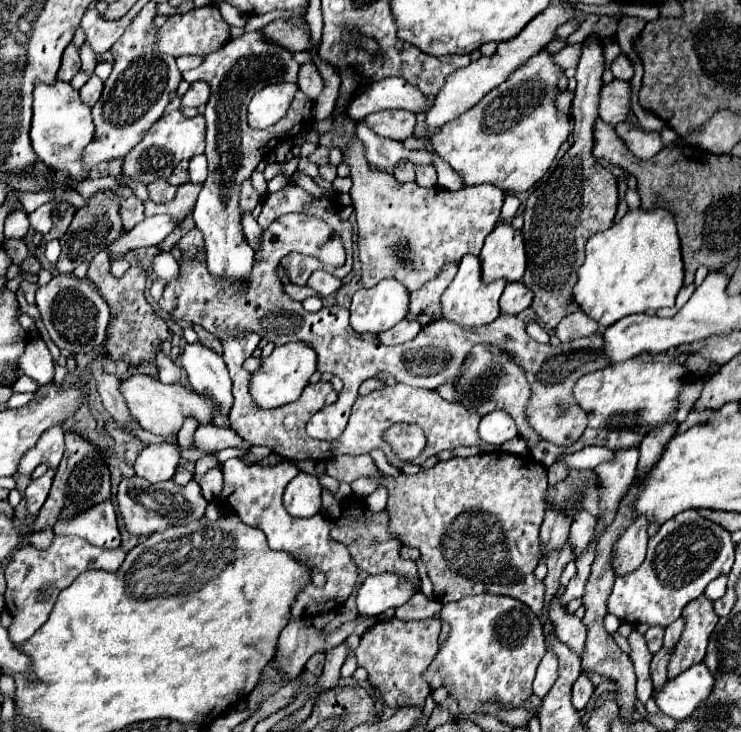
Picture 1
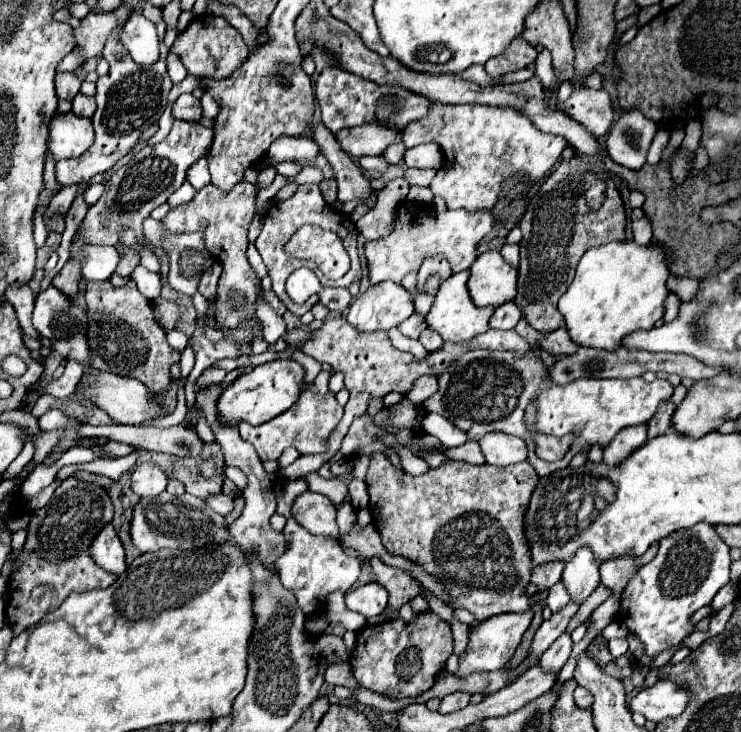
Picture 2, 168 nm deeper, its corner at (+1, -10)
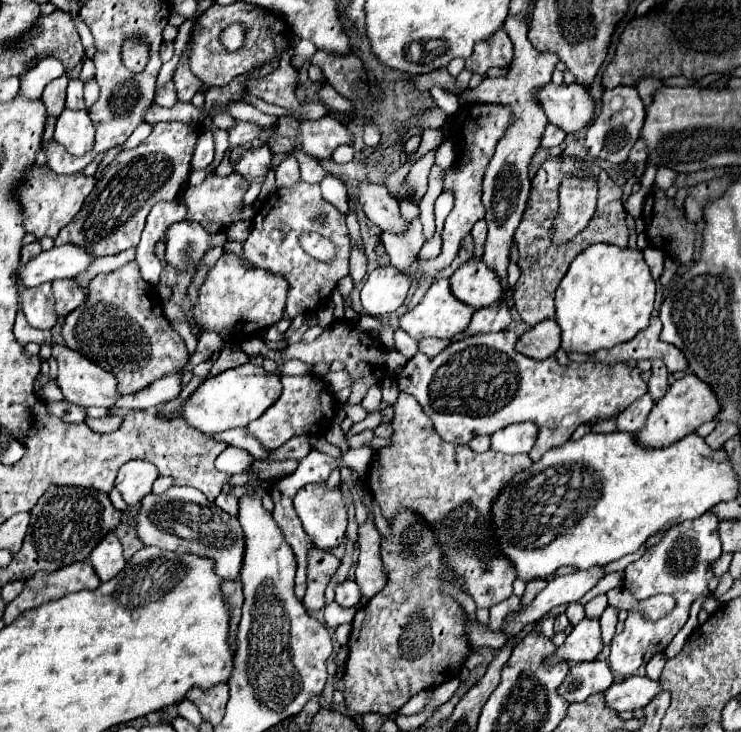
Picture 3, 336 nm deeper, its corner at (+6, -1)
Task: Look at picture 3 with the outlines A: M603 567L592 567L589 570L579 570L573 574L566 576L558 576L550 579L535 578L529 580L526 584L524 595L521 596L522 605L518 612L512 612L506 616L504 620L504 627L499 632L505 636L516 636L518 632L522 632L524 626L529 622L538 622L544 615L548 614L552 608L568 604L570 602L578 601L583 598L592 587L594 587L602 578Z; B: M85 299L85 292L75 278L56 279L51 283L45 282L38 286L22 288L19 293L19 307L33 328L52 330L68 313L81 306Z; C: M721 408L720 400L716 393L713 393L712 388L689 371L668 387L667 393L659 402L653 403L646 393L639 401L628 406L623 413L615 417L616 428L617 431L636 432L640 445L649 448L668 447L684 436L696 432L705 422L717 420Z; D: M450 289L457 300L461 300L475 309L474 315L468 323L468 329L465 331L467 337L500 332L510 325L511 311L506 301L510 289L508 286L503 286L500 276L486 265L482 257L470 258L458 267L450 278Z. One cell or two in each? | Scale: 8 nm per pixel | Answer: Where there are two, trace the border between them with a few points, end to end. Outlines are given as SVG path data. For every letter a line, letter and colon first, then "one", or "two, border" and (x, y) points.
A: two, border (549, 579), (530, 601), (521, 606)
B: two, border (51, 283), (50, 287), (55, 302), (54, 309), (60, 321)
C: two, border (654, 403), (643, 427), (636, 432)
D: two, border (505, 300), (501, 299), (495, 303), (492, 302), (489, 305), (475, 309)

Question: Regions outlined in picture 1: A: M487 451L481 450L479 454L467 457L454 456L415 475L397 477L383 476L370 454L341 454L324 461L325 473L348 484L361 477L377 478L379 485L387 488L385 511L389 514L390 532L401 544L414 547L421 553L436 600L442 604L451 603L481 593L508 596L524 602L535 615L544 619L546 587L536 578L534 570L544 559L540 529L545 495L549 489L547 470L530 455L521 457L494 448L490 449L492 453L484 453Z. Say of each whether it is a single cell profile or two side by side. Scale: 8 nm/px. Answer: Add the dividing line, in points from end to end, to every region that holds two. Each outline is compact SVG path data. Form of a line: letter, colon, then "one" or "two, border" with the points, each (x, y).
A: one

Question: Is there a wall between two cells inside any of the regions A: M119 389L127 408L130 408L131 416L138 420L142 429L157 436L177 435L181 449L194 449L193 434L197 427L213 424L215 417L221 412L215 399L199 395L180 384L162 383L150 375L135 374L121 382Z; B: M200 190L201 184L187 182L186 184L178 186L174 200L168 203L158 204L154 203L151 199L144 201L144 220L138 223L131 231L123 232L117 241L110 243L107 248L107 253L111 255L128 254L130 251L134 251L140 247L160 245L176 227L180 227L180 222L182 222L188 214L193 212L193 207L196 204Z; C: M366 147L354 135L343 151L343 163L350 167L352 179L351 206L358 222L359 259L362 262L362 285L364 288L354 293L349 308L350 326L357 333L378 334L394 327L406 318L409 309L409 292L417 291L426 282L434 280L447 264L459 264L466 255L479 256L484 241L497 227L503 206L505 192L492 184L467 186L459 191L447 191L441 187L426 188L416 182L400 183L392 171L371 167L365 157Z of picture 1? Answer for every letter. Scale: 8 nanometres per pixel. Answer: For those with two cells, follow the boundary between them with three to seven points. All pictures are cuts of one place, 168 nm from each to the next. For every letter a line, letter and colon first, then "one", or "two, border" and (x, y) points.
A: two, border (198, 426), (189, 416), (183, 422), (177, 434)
B: two, border (145, 218), (153, 214), (164, 213), (171, 215), (179, 222)
C: two, border (364, 288), (371, 287), (383, 278), (389, 277), (398, 280), (409, 291)

